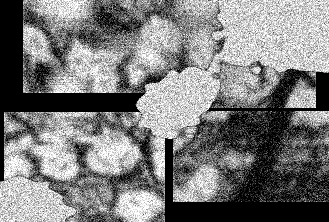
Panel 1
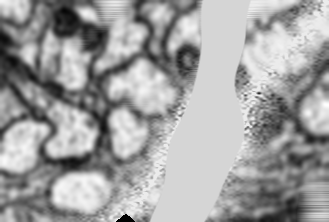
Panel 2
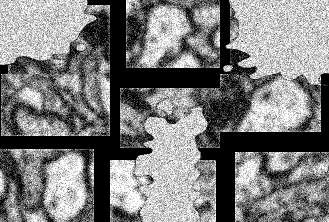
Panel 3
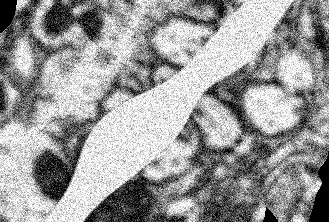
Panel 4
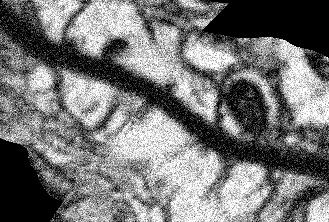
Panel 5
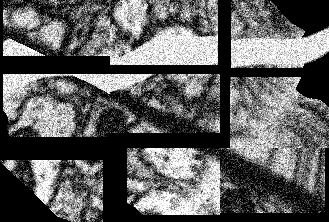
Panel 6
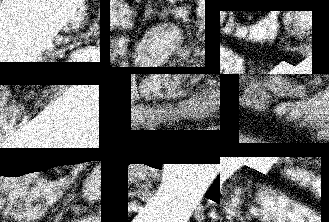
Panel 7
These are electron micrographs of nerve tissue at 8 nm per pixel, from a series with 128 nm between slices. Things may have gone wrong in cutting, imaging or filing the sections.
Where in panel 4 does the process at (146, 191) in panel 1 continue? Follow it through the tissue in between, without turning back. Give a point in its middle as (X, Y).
(272, 111)

